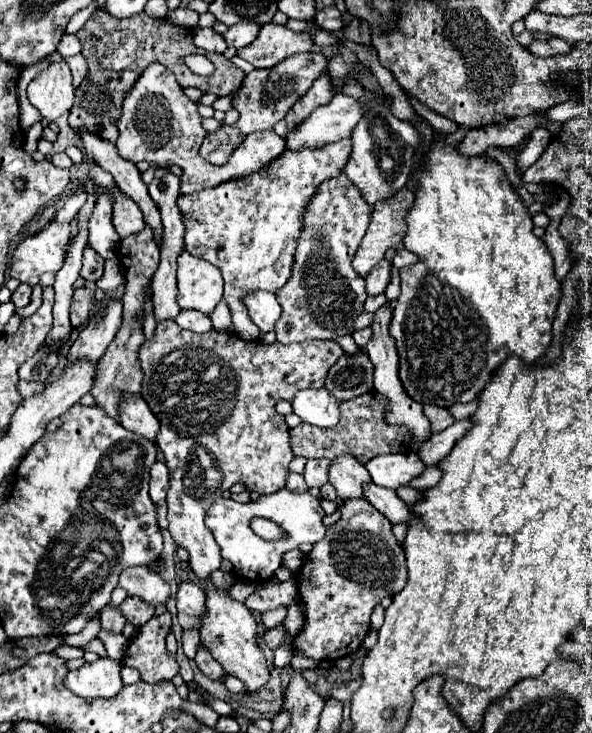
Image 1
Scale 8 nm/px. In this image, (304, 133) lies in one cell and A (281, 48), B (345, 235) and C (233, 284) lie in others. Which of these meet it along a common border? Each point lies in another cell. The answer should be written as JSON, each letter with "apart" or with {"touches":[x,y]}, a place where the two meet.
{"A":"apart","B":"apart","C":{"touches":[318,148]}}

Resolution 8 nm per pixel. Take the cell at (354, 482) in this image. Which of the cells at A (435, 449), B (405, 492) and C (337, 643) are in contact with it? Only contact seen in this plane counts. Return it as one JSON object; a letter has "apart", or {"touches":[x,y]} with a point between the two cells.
{"A":"apart","B":"apart","C":{"touches":[353,498]}}

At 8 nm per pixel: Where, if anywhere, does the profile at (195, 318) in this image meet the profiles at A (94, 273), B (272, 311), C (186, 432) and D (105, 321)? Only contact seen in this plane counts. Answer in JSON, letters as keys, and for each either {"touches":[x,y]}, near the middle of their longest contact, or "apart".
{"A":"apart","B":"apart","C":{"touches":[191,330]},"D":"apart"}

